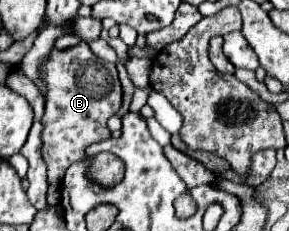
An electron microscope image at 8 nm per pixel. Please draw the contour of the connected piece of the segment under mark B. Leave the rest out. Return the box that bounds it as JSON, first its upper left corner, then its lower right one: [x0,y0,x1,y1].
[43,43,123,185]

